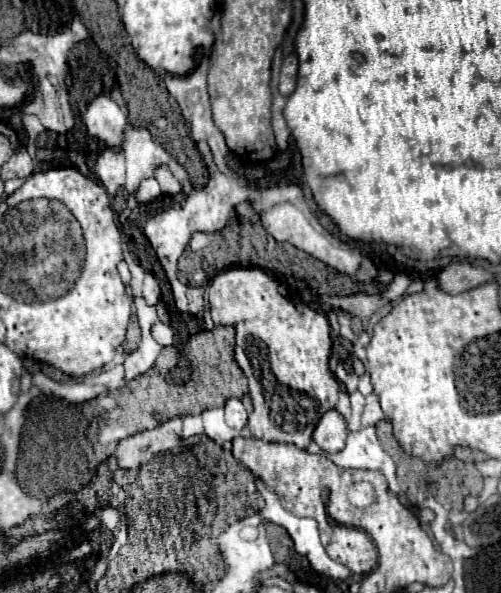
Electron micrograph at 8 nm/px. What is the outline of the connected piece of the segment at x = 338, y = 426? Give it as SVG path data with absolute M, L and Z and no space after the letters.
M330 409L328 413L324 413L324 417L320 419L320 423L316 425L312 439L326 451L326 453L336 453L340 449L344 449L346 439L348 439L348 425L344 421L344 417L336 411Z

